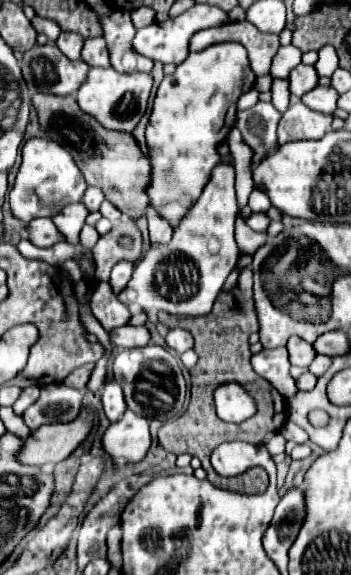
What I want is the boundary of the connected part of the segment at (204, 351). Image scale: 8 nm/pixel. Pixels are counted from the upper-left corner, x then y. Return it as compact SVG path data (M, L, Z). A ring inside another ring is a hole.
M246 266L240 272L238 286L234 290L222 292L222 296L216 300L210 314L206 314L206 316L178 316L178 318L180 318L180 322L176 322L176 326L186 328L194 336L194 352L198 354L200 360L190 370L190 376L192 376L190 406L172 424L170 432L164 438L164 446L166 446L166 450L170 450L174 454L186 452L186 454L196 456L202 462L202 468L210 476L212 474L210 472L210 454L220 442L244 440L244 438L250 442L250 432L256 432L256 430L246 430L248 424L232 426L232 424L224 424L224 422L220 422L220 418L216 418L216 412L214 412L214 406L212 406L212 392L216 390L216 386L220 386L228 380L236 380L248 390L248 394L254 398L256 408L258 408L256 418L254 418L256 424L252 424L254 428L278 430L278 428L282 428L282 422L284 422L284 416L274 410L274 388L272 388L272 384L268 380L260 378L250 366L250 356L252 356L250 348L248 348L250 346L248 344L250 324L258 324L256 312L254 312L254 302L252 302L252 270Z

